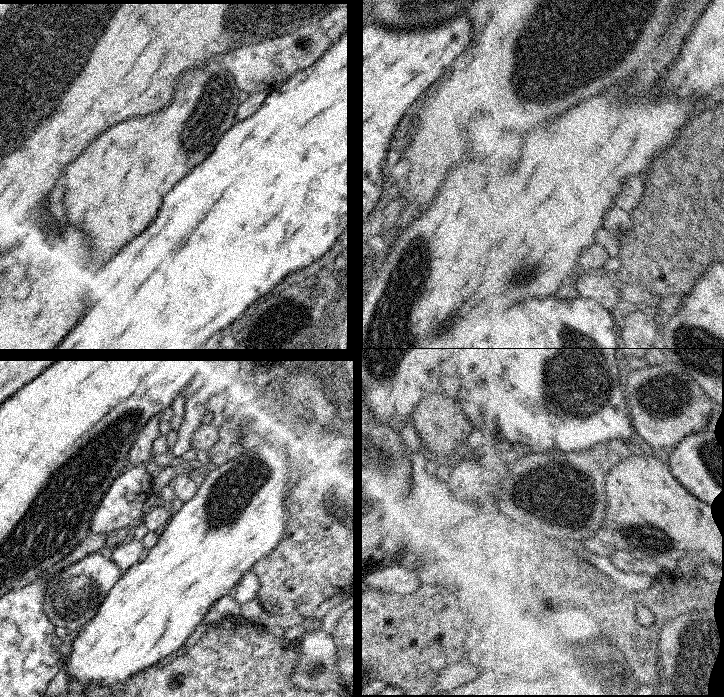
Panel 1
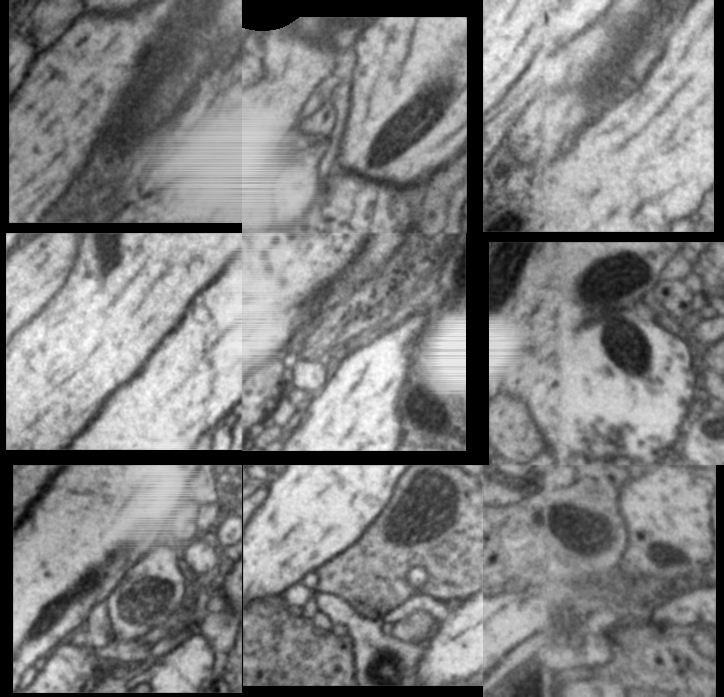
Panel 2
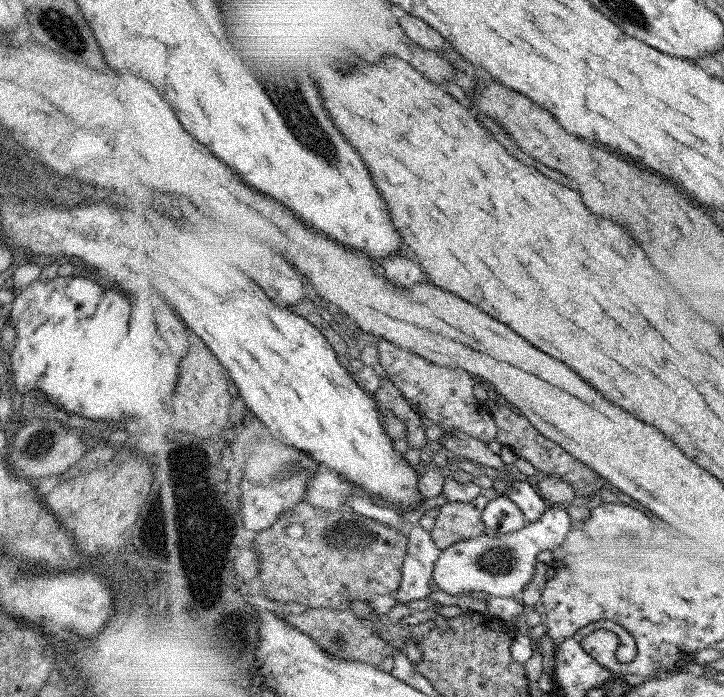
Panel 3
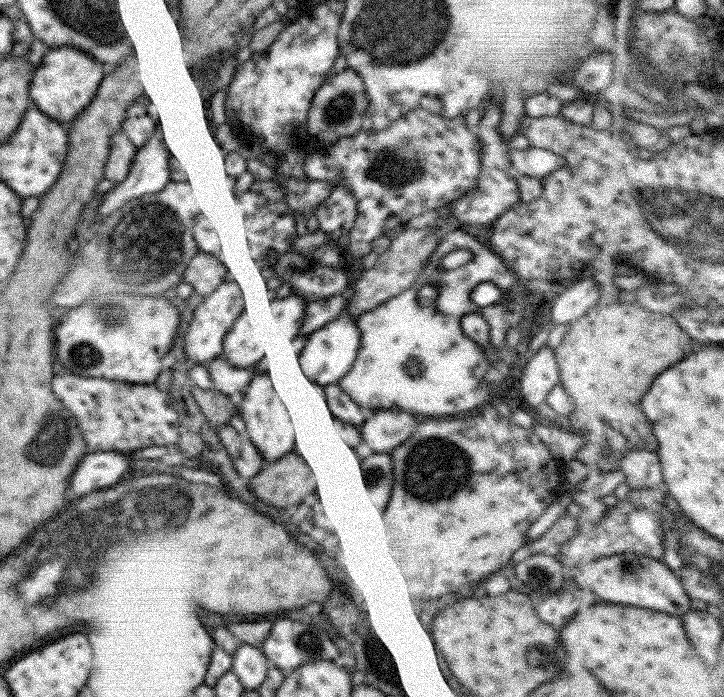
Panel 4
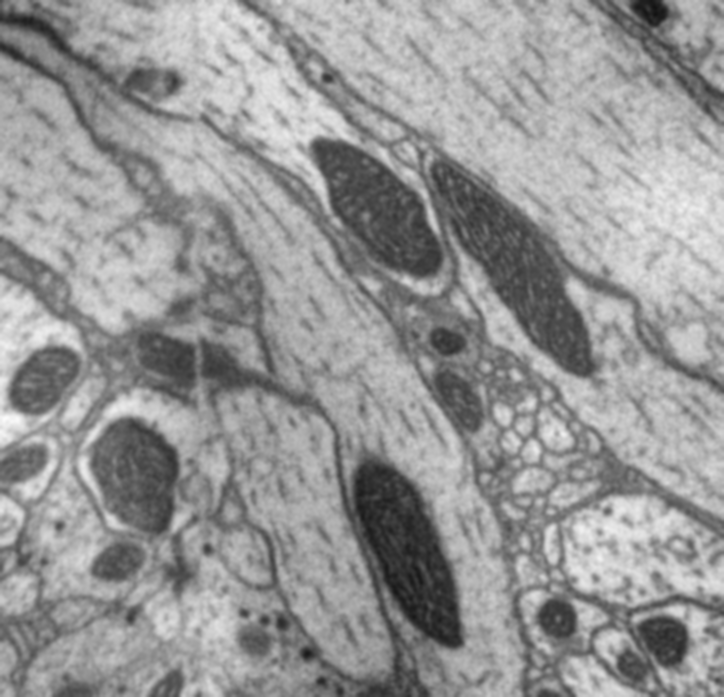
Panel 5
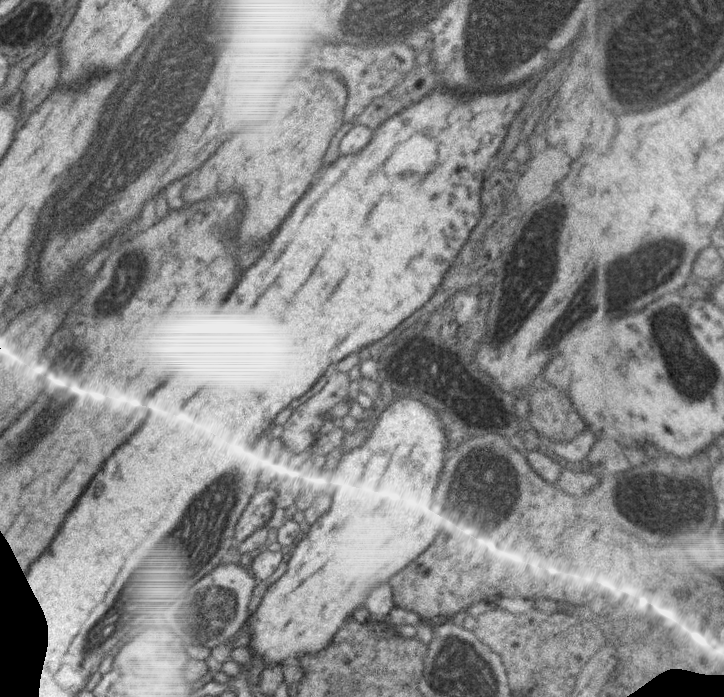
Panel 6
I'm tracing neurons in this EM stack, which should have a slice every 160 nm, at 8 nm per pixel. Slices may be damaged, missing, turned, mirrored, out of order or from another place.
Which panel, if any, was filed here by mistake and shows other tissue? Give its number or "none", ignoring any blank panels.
4

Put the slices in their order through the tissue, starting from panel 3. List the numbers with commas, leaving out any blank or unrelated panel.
3, 2, 6, 1, 5

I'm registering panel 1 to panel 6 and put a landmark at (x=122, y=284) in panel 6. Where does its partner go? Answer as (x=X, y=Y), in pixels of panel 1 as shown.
(x=13, y=258)

